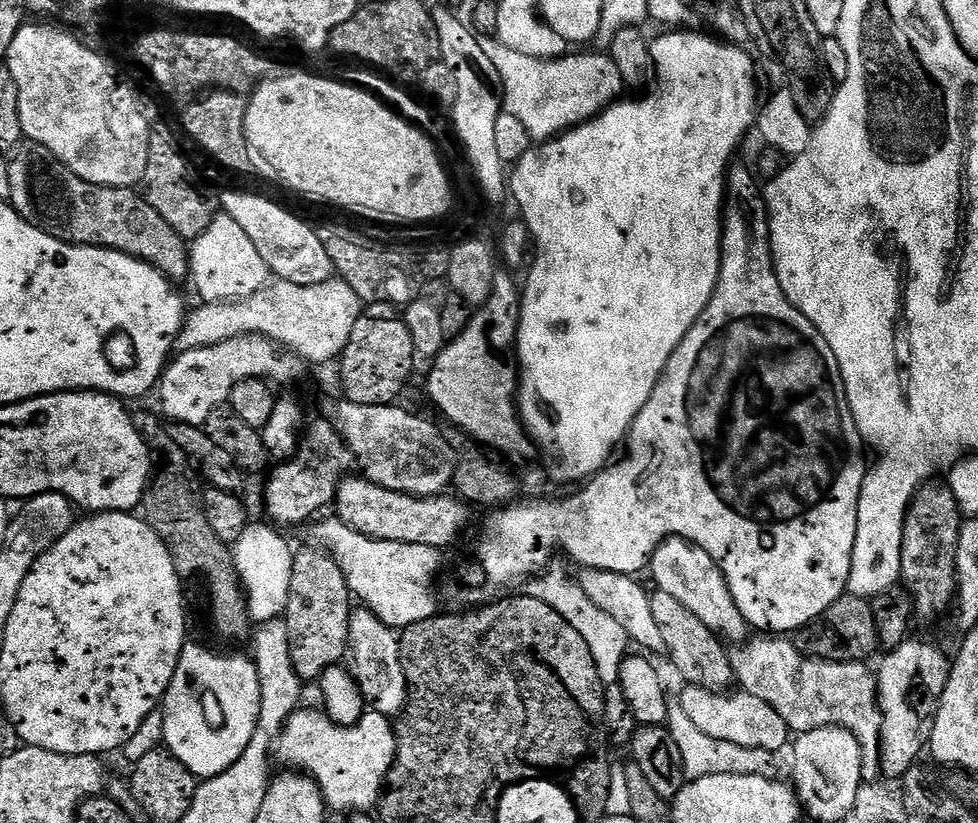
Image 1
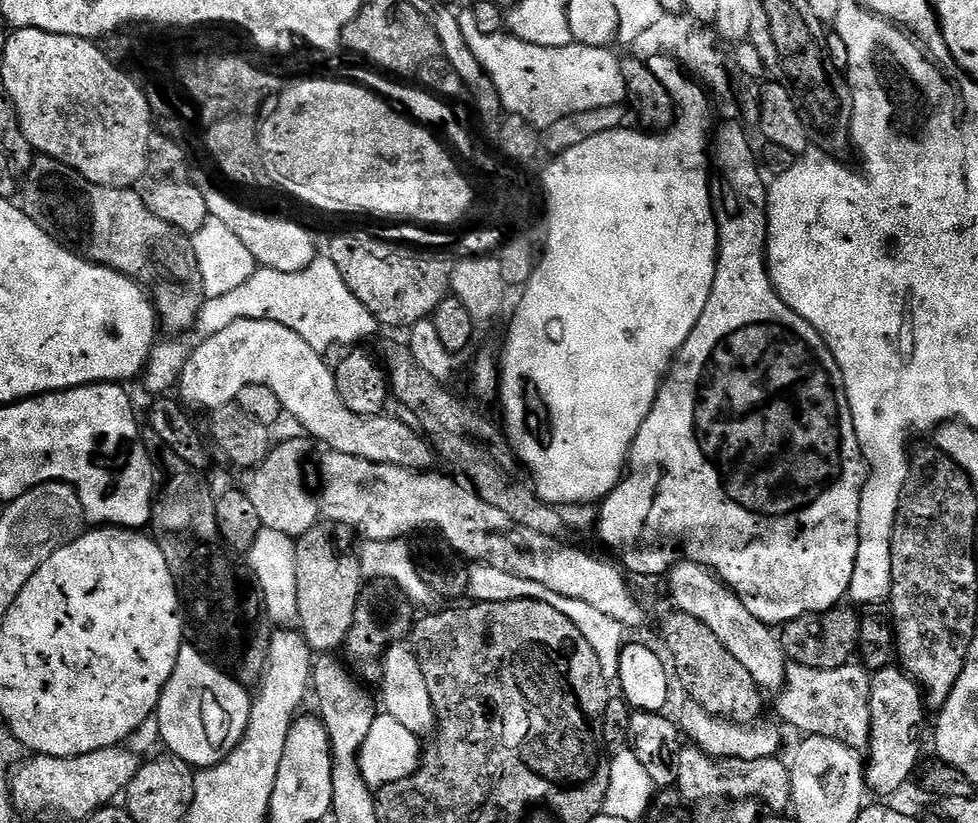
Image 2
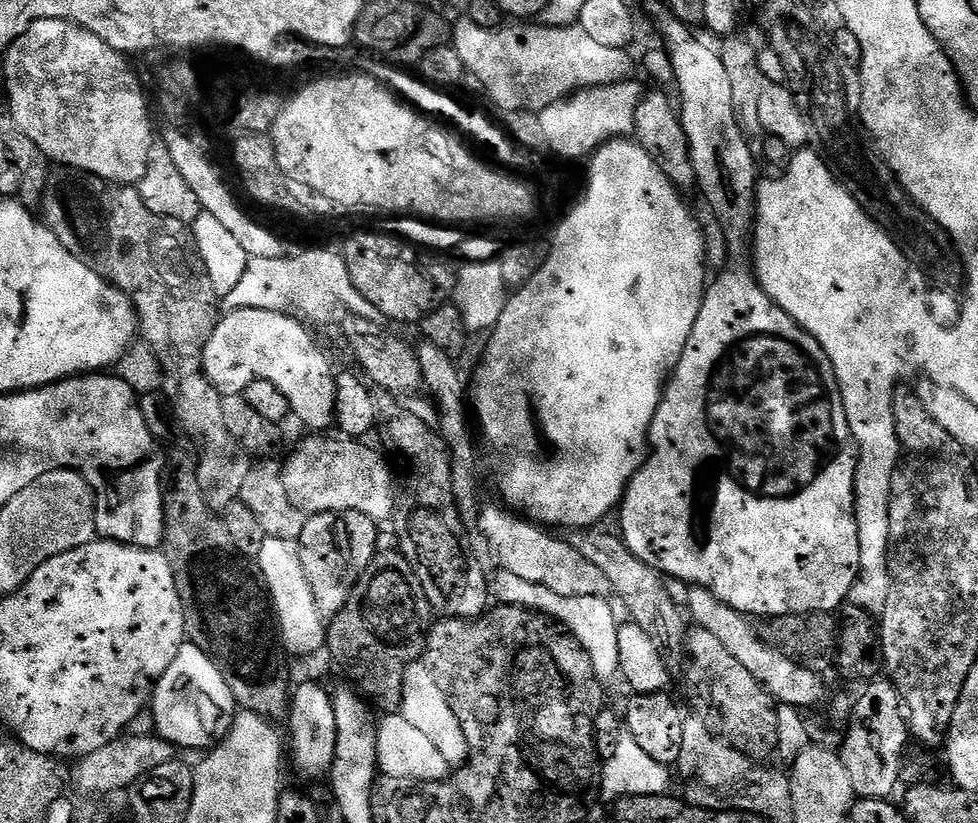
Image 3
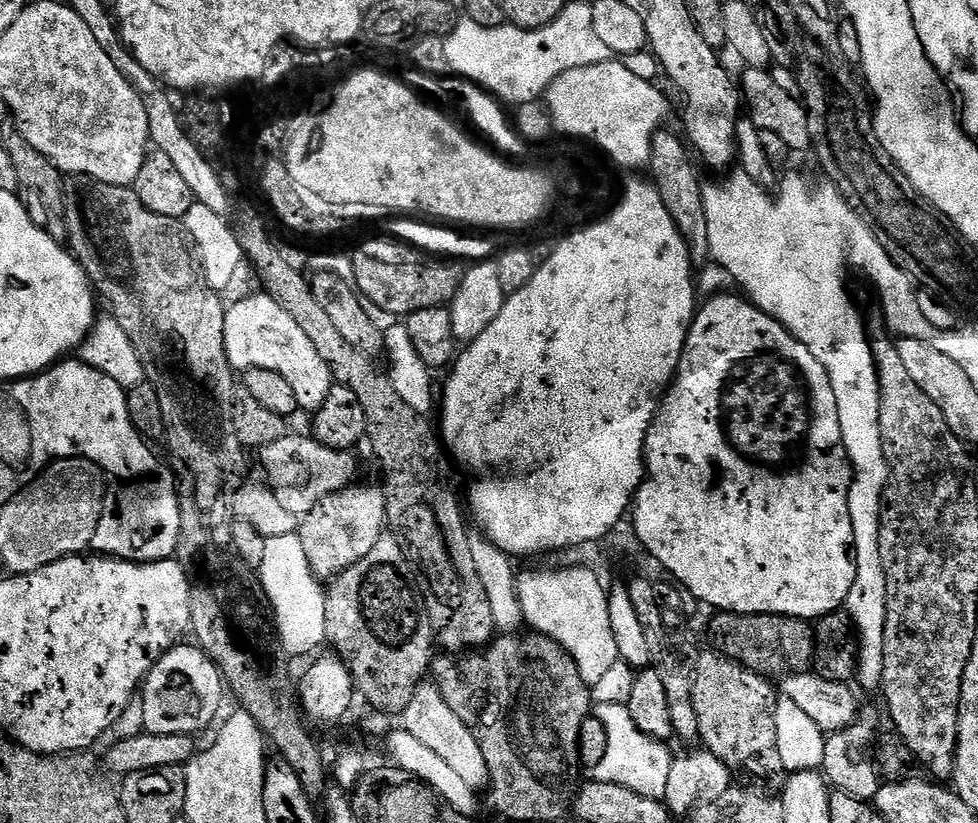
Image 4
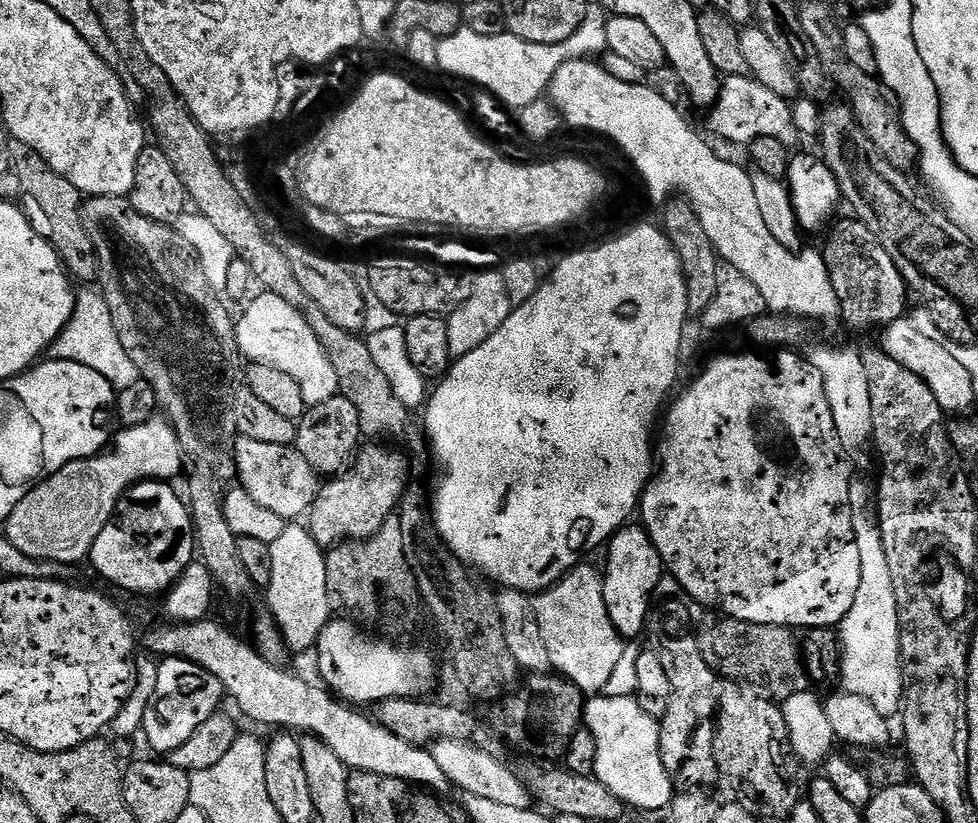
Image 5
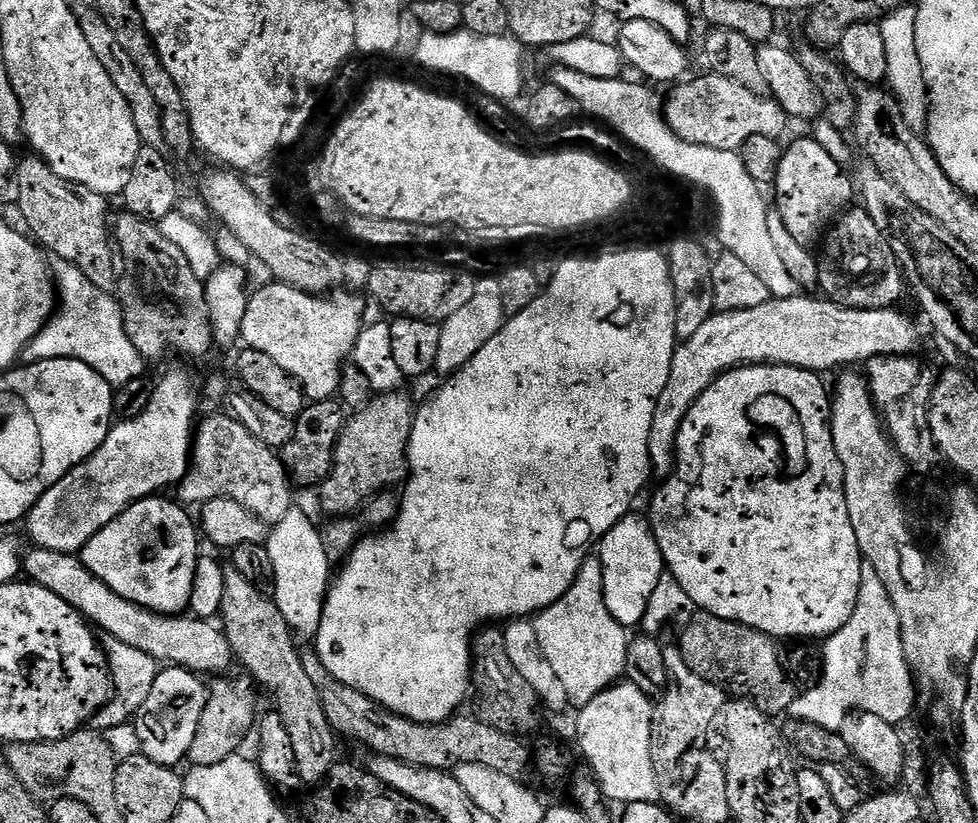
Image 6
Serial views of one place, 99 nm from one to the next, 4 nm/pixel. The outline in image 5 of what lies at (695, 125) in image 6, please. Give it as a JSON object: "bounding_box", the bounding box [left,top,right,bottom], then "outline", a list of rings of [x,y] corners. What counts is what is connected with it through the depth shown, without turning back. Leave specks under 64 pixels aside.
{"bounding_box":[707,75,802,146],"outline":[[[751,75],[725,76],[714,107],[707,113],[708,124],[724,140],[732,144],[751,145],[754,138],[778,138],[778,142],[795,146],[802,135],[795,128],[792,117],[793,105],[785,97],[766,90],[762,82],[753,80]]]}

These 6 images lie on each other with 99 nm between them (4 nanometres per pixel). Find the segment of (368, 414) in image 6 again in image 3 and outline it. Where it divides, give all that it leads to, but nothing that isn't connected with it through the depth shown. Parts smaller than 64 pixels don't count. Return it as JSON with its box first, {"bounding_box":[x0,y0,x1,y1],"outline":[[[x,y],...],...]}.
{"bounding_box":[298,512,378,618],"outline":[[[318,512],[305,519],[304,529],[298,541],[302,570],[306,570],[306,582],[310,582],[310,590],[314,594],[314,606],[320,611],[321,617],[331,618],[339,614],[342,606],[350,598],[356,579],[378,554],[376,528],[378,528],[377,521],[357,512]]]}

